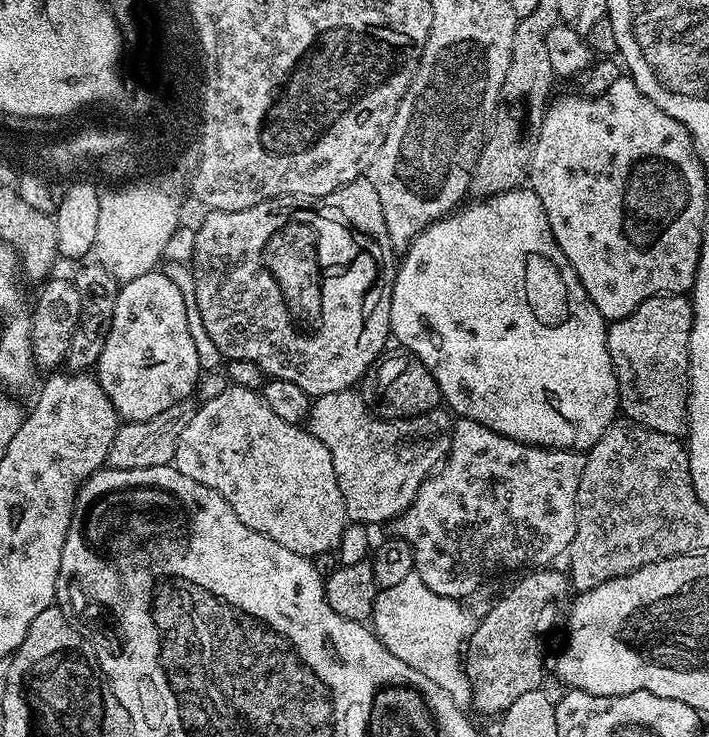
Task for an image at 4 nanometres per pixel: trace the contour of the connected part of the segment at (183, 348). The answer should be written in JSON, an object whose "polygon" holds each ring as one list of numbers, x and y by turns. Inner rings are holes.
{"polygon":[[155,270,120,284,120,293,114,302,114,322,110,322,110,334,106,334,106,346,102,346,94,375,124,422,154,418,162,414,162,410,170,410,170,406,189,399,197,391,202,371,187,325,186,302,164,270]]}

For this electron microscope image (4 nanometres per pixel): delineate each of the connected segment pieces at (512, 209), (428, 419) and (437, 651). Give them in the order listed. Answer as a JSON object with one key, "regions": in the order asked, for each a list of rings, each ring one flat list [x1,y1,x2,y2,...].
{"regions":[[[521,186,514,188,509,190,509,192,499,193,497,196,489,196,489,198,481,199,479,202,472,202,469,208,463,208,453,211,443,219,434,221,428,228,417,234,403,253,403,256,405,255,404,260,402,256,396,270,396,281,392,287,392,301,390,302,391,335,394,337,395,343,397,340,400,343,397,345,403,351,418,357,422,362,422,366,426,366,426,370,430,370,430,374,434,374,434,382,438,382,438,390,443,403,457,417,478,422,506,438,517,440,523,444,537,444,539,448,570,448,573,452,587,453,588,449,594,446,594,442,598,442,598,438,602,438,602,434,606,434,606,430,612,425,612,421,617,419,620,412,620,391,618,390,616,375,614,374,614,366,610,362,610,354,608,353,608,329,604,316,598,310,598,306,594,306,594,302,590,302,590,294,586,294,582,282,578,282,578,274,574,274,574,266,570,266,570,262,566,258,566,254,562,254,558,242,554,242,554,234,550,230,550,222,546,218,546,210,542,210,542,202,538,202,538,194,534,194,531,187]],[[356,390,315,397,306,419,308,431,332,455,345,517,365,526,387,525,412,505,422,482,447,460,453,423,453,413,443,407,425,416,382,420,368,411]],[[413,574,390,589,377,591,370,627,390,654,402,658,406,666,414,666,414,669,426,674,426,678,442,686,442,690,454,698,457,706,467,709,472,704,472,684,468,680,468,671,464,669,465,657,462,653,474,634,478,620,464,607,459,600,434,594,422,578]]]}

